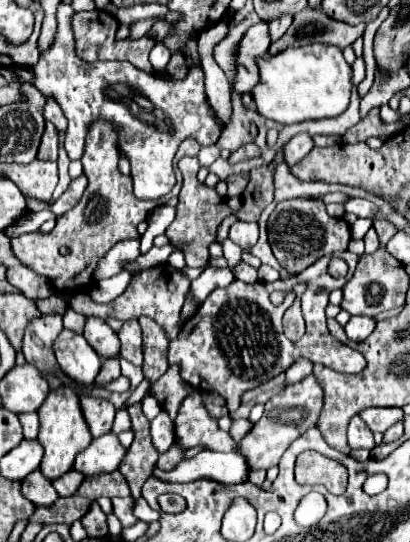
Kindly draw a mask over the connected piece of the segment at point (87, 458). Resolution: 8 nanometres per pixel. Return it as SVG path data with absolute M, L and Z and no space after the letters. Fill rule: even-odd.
M105 434L101 438L93 438L93 442L77 454L75 458L75 470L85 476L99 476L119 470L119 464L123 456L127 454L125 446L117 440L115 434Z

